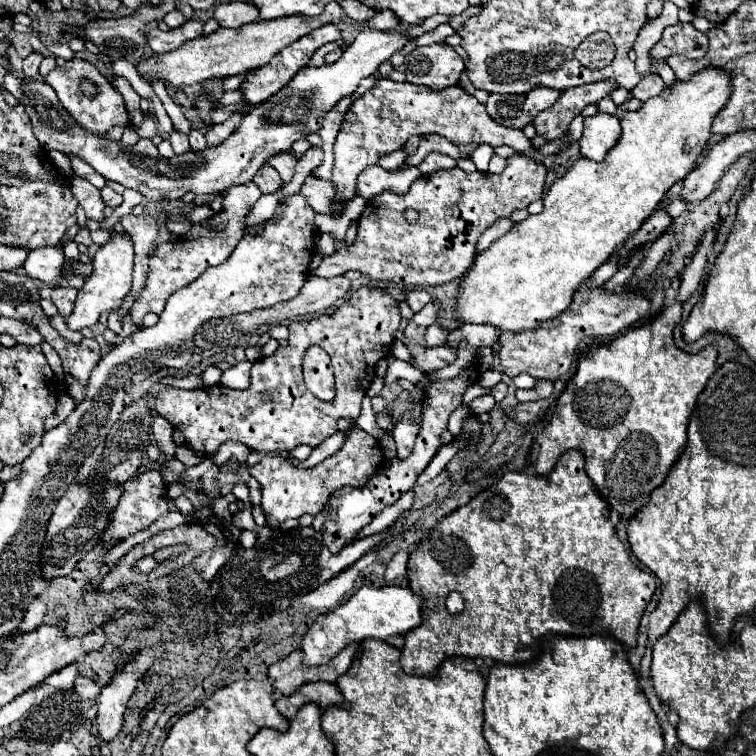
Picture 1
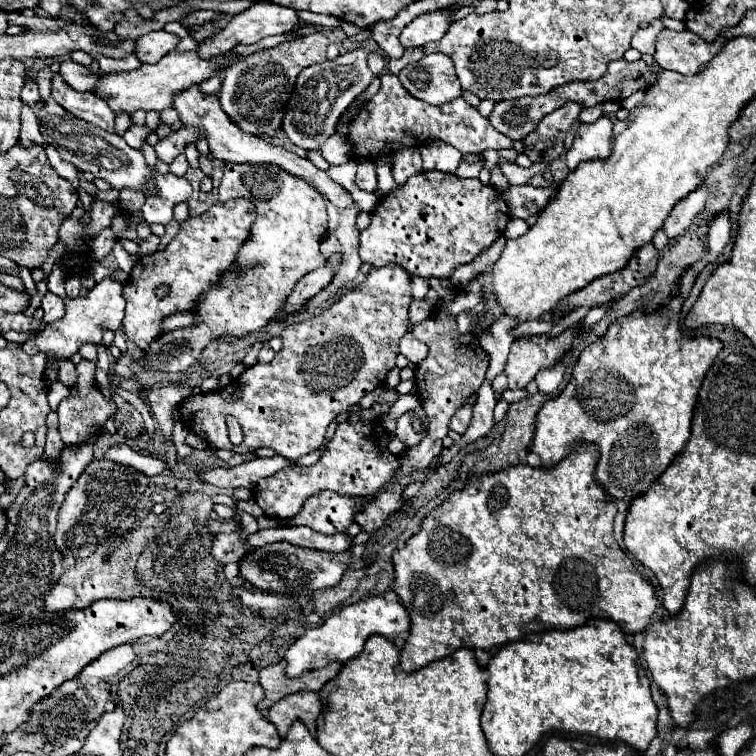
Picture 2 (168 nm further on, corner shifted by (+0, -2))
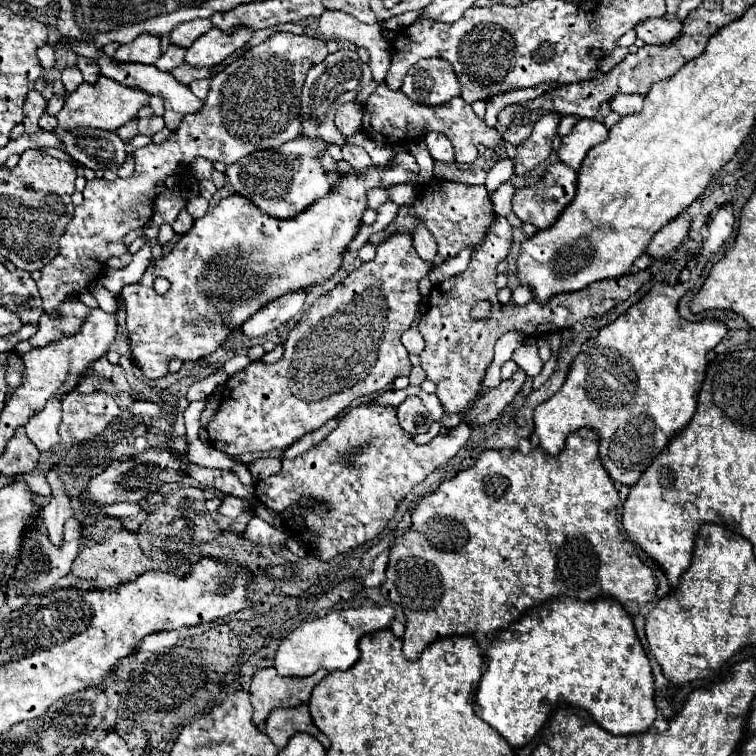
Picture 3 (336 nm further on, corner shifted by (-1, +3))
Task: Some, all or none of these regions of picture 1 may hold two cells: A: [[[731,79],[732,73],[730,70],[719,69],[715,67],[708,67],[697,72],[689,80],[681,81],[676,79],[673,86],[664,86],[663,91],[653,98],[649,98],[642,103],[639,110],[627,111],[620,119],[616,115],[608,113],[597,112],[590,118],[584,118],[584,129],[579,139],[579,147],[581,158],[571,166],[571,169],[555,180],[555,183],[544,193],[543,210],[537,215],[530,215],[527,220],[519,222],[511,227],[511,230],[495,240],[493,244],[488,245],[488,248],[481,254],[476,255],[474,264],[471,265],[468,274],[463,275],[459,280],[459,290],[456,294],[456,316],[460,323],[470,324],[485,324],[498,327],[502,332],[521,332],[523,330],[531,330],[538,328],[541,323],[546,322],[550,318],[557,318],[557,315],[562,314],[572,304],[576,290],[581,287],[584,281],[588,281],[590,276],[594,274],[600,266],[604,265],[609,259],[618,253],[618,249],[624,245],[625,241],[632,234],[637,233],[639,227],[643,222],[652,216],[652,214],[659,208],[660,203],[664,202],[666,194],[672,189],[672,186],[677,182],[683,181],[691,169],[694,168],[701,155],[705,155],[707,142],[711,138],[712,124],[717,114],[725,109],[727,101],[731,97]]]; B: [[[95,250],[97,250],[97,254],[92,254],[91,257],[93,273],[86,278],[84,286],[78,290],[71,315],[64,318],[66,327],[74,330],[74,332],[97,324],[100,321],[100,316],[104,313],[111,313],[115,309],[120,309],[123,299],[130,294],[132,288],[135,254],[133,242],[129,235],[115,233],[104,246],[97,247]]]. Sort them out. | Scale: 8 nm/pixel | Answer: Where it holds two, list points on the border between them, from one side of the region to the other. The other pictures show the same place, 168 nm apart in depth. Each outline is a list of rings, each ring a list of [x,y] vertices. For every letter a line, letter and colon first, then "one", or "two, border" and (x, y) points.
A: two, border (620, 119), (620, 135), (600, 161), (588, 159), (584, 156), (581, 157)
B: one

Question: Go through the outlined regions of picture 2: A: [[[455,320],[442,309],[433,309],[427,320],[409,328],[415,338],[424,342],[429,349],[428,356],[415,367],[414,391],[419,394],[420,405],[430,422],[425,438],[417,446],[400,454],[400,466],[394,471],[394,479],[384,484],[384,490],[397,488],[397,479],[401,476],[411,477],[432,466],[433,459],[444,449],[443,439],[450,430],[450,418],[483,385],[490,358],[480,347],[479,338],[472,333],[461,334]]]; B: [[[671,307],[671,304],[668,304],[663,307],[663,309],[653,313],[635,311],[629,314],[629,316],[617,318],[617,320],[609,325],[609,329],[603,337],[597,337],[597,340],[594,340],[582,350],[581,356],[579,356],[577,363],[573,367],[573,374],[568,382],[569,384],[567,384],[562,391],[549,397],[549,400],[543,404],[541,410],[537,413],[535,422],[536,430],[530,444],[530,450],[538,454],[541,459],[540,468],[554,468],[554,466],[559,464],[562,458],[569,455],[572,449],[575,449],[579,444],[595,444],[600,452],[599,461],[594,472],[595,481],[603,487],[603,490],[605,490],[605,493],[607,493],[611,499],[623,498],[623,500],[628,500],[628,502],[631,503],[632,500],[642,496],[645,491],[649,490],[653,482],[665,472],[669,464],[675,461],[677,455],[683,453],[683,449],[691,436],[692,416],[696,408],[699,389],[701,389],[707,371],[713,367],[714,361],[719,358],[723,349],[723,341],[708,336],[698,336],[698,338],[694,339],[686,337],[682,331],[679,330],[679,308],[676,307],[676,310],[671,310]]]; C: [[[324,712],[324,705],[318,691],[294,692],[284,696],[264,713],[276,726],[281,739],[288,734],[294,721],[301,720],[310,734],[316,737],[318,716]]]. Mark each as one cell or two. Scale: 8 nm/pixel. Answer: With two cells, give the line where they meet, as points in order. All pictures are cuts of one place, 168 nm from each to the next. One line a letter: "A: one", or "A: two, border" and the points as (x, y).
A: one
B: one
C: one

